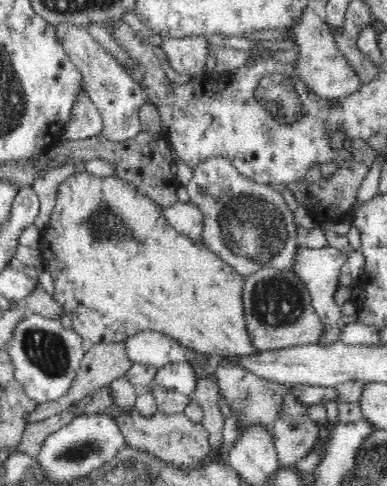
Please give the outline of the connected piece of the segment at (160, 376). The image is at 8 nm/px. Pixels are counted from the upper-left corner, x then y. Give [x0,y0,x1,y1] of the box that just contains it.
[153,363,197,395]

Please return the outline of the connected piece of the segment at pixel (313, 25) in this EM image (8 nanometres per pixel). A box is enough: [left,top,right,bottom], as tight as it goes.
[289,7,361,100]

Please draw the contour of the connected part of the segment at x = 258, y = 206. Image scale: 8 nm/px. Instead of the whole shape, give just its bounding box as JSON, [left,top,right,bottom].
[187,156,297,278]

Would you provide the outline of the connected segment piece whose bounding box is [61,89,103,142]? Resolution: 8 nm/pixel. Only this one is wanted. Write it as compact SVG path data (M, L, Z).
M82 89L81 93L77 94L77 99L71 108L69 123L65 126L61 138L64 142L75 141L94 135L99 136L102 130L103 122L98 108L92 102L87 89Z

